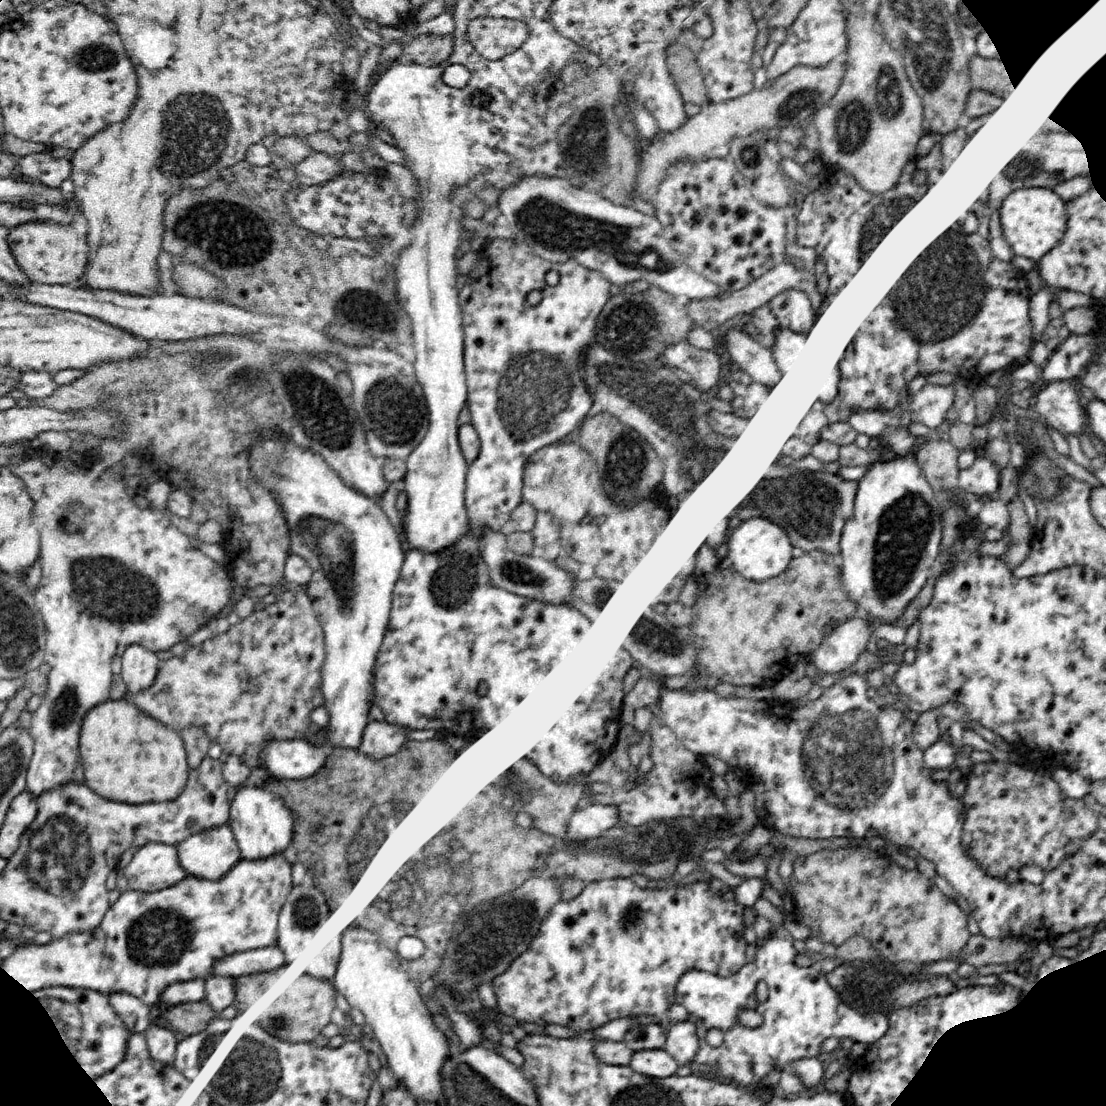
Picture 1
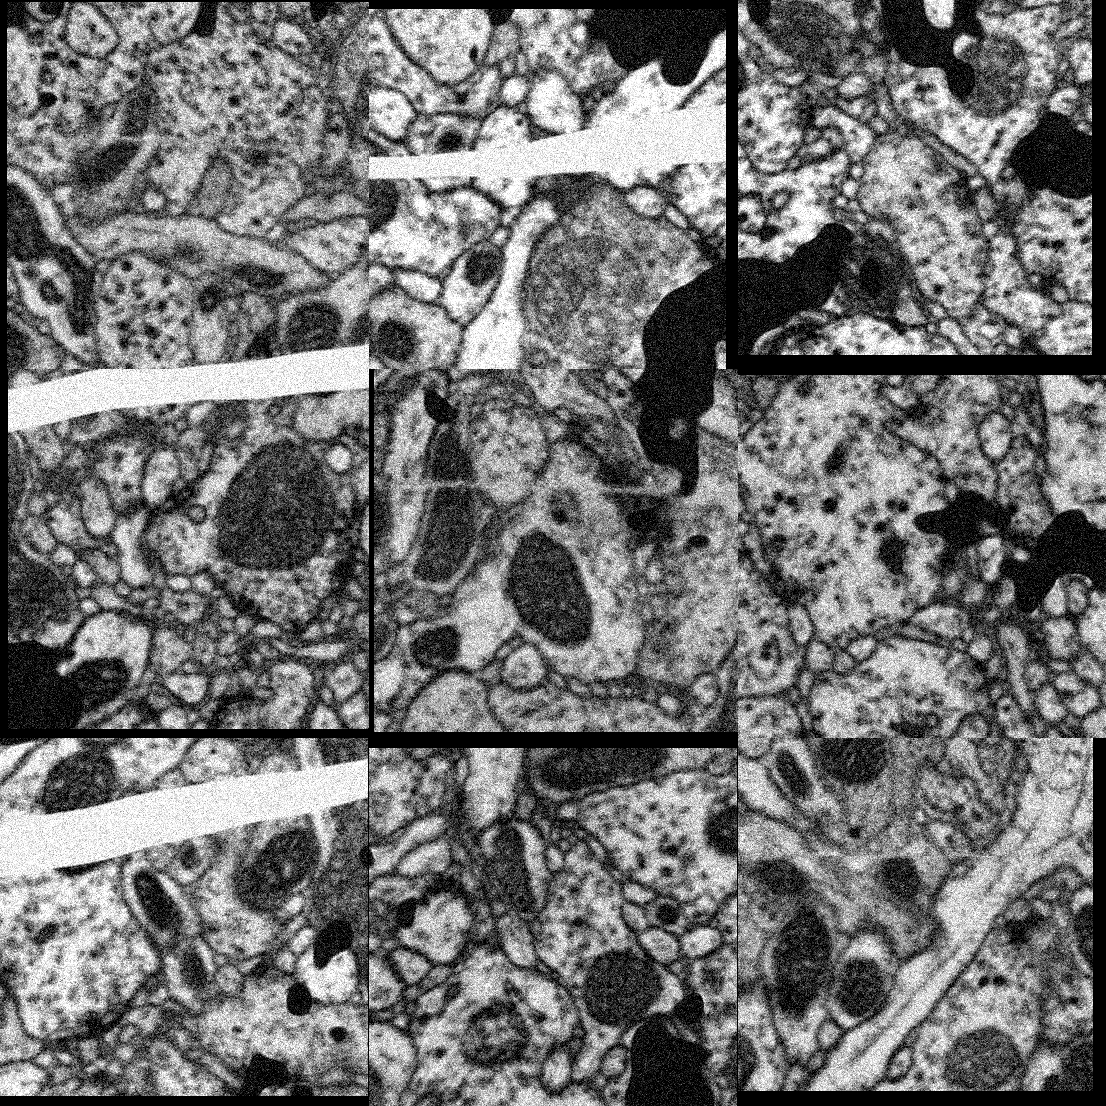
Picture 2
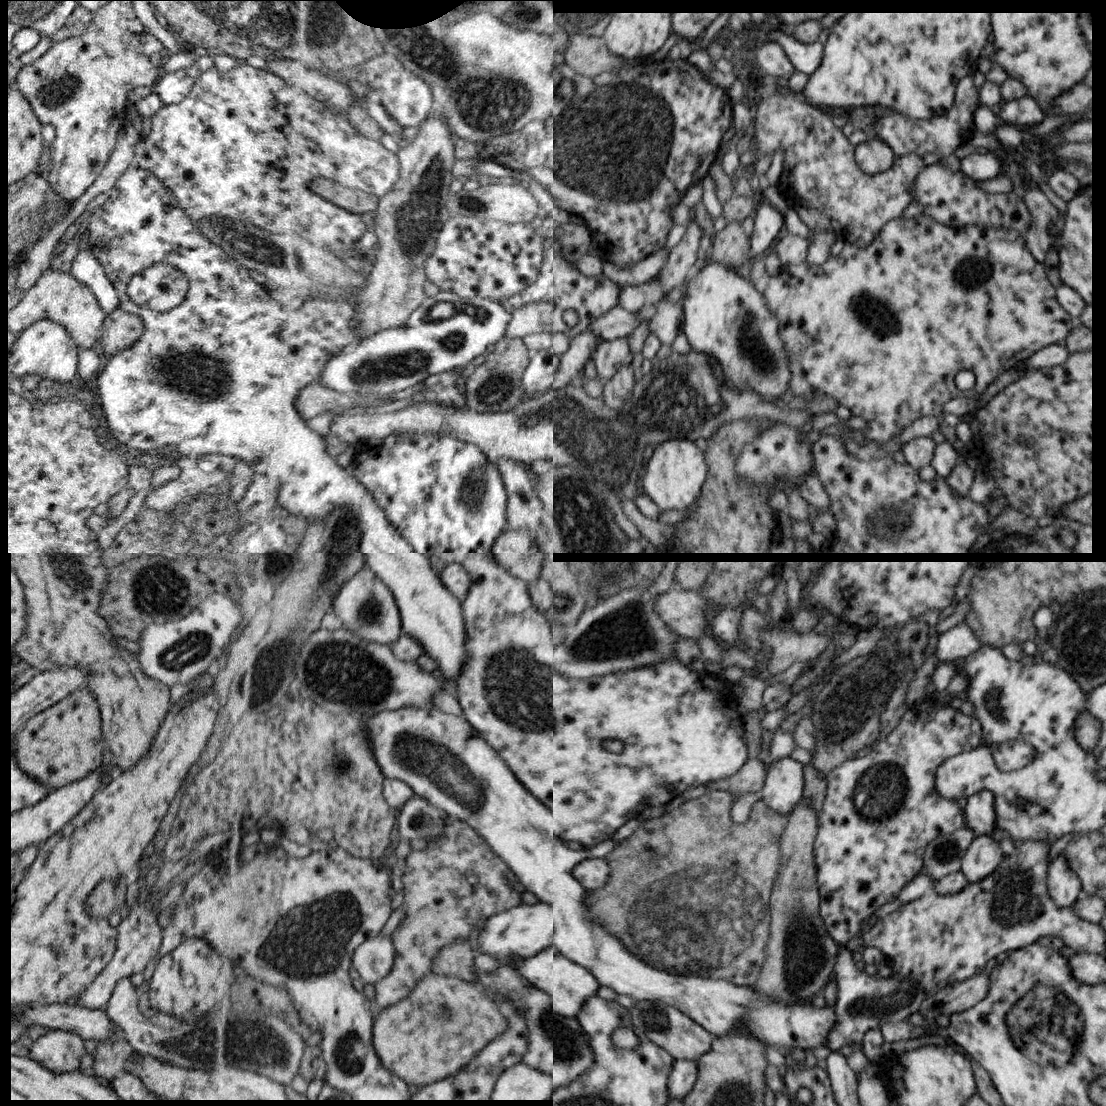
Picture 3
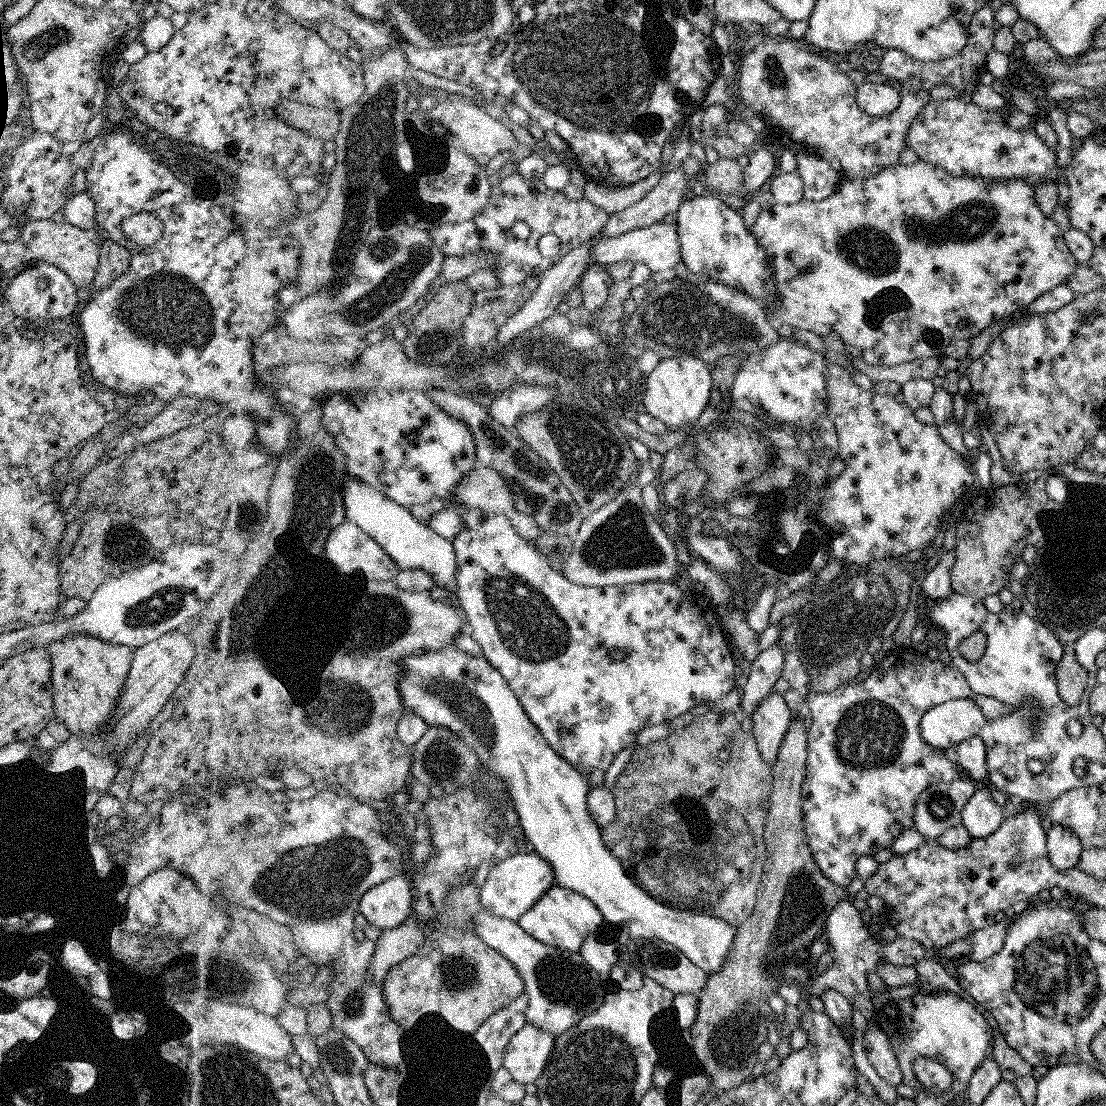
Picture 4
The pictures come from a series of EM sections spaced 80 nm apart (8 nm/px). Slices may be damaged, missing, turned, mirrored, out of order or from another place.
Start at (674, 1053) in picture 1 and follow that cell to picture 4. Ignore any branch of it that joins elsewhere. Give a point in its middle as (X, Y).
(972, 755)

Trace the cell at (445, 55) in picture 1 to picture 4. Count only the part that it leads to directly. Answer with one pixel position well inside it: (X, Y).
(114, 260)

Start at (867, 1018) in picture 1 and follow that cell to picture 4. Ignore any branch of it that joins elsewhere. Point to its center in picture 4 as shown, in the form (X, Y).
(1021, 662)

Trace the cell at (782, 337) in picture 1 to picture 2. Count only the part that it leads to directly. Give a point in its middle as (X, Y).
(126, 536)

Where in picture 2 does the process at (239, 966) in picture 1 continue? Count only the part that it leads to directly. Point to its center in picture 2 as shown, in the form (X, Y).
(423, 291)

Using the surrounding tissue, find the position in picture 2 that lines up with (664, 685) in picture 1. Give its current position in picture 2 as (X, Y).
(173, 1021)

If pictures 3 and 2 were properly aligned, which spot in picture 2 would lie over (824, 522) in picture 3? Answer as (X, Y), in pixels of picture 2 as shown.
(999, 10)

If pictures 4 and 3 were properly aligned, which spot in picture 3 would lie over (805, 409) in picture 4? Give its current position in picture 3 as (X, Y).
(800, 486)

